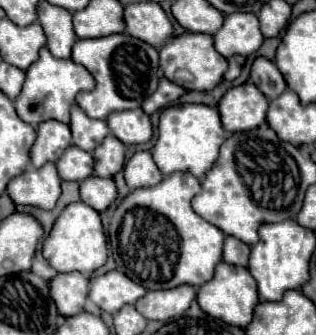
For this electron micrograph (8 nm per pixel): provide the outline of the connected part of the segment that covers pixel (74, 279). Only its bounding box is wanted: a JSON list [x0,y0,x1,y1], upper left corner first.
[51,272,89,316]

